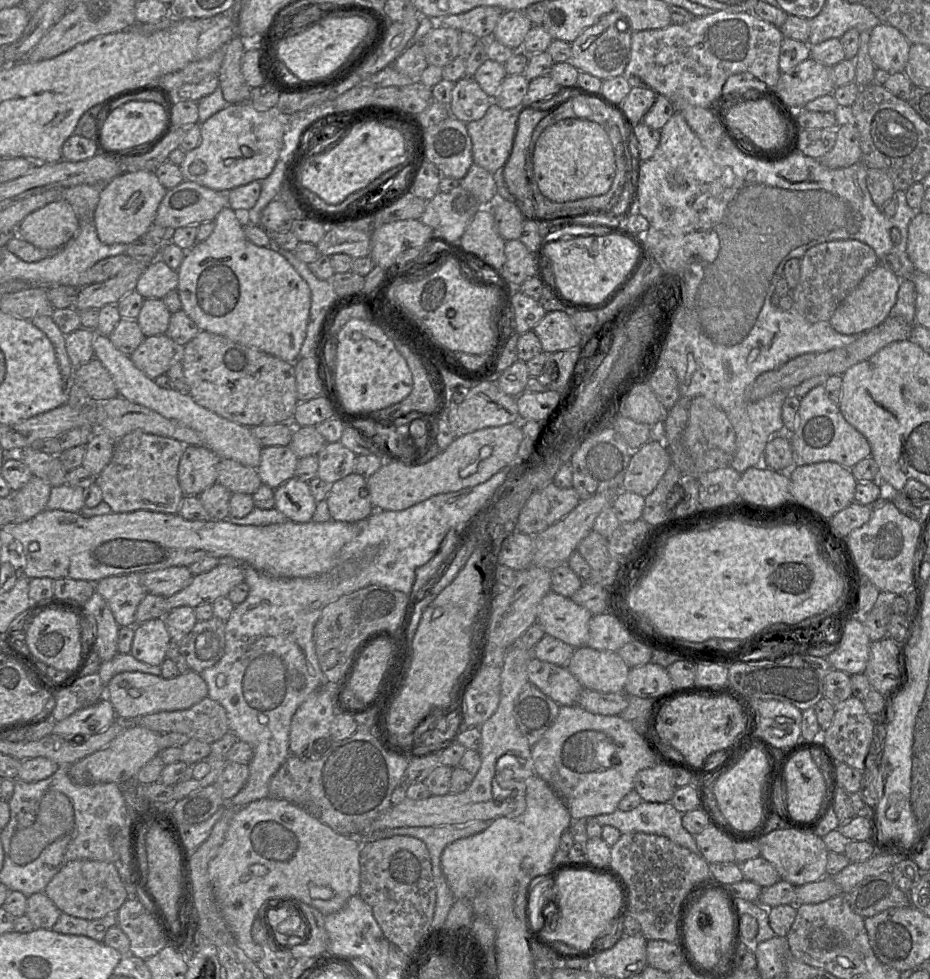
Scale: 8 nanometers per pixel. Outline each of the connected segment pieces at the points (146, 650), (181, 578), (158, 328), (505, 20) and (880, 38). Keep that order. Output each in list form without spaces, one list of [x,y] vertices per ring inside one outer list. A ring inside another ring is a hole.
[[[154,618],[134,625],[130,654],[152,666],[161,666],[171,642],[164,618]]]
[[[171,566],[155,571],[141,571],[140,583],[147,593],[171,596],[185,588],[193,574],[187,566]]]
[[[163,299],[144,300],[137,323],[145,335],[151,337],[166,334],[171,318],[171,312]]]
[[[506,10],[497,22],[493,38],[513,50],[521,50],[532,27],[533,24],[525,11]]]
[[[879,23],[872,29],[868,45],[876,69],[890,74],[904,72],[911,43],[895,27]]]

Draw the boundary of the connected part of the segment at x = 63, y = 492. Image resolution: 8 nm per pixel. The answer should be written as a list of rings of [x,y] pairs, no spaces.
[[[66,483],[49,489],[47,510],[77,512],[83,516],[96,516],[112,512],[110,506],[104,501],[93,508],[84,506],[83,490],[84,488]]]

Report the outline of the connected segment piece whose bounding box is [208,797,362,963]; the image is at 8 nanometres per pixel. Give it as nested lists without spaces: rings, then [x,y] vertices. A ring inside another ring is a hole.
[[[266,797],[237,809],[222,846],[208,866],[216,900],[237,946],[255,963],[263,958],[263,948],[252,938],[252,925],[258,915],[278,901],[303,901],[324,915],[340,910],[350,897],[359,894],[361,846],[357,837],[335,832],[303,808],[284,799]]]

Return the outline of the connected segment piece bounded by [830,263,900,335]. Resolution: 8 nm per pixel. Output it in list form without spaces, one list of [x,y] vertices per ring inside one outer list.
[[[878,263],[837,307],[830,324],[839,333],[845,335],[860,335],[871,330],[890,316],[897,301],[899,287],[900,278]]]

